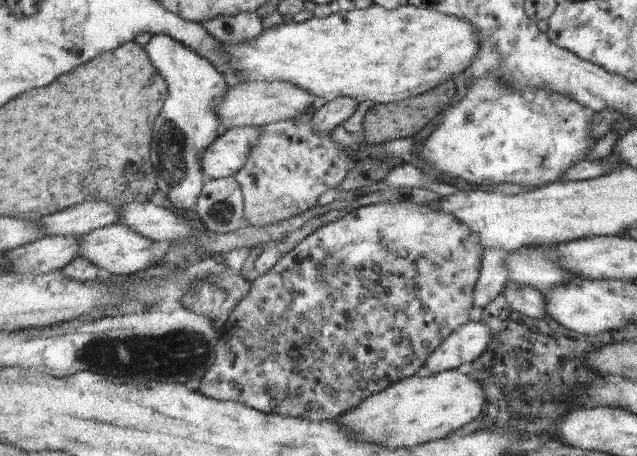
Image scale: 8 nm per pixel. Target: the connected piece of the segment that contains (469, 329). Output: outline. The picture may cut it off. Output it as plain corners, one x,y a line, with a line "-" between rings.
479,318
467,323
449,335
431,353
422,371
430,370
432,374
437,374
456,370
462,363
472,363
486,351
491,337
490,328

